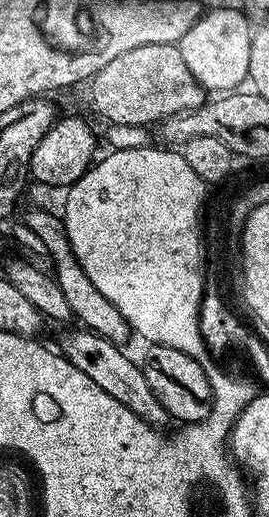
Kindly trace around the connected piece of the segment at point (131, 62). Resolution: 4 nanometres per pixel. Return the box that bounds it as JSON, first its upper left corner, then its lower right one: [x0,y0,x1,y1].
[89,44,205,126]

